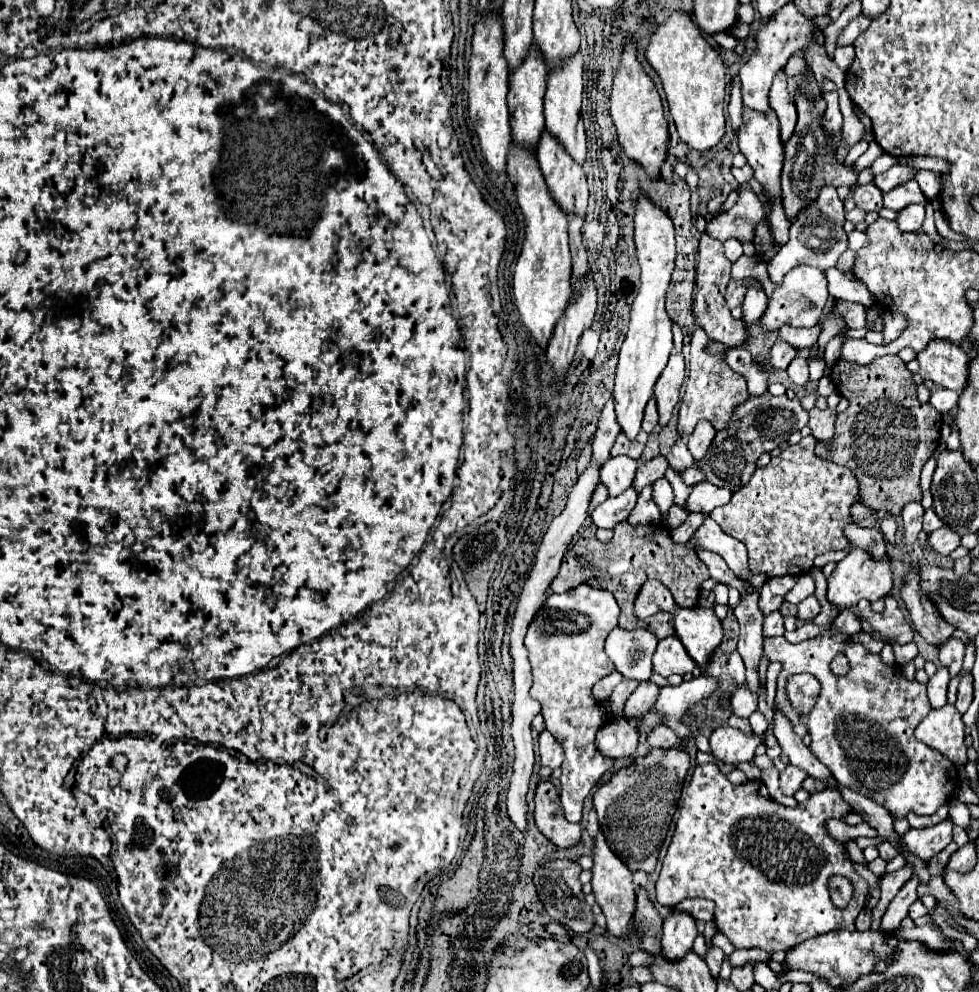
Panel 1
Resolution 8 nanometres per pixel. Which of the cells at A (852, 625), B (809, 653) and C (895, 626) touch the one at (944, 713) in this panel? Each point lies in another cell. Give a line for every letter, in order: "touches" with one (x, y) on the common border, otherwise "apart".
A: apart
B: touches (929, 746)
C: apart

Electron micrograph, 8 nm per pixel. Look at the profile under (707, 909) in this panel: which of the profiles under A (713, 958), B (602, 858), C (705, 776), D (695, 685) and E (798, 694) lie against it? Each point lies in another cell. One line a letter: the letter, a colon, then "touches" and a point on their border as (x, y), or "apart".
A: apart
B: apart
C: touches (699, 897)
D: apart
E: apart

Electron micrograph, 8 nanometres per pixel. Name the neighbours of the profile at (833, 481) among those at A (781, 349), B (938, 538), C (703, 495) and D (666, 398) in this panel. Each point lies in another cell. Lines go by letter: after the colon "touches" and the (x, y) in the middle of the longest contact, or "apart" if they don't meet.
A: apart
B: apart
C: touches (720, 505)
D: apart

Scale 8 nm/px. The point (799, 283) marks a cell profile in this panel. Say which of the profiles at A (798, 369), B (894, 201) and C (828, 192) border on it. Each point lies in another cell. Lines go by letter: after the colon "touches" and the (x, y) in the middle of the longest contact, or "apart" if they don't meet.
A: apart
B: apart
C: touches (797, 266)

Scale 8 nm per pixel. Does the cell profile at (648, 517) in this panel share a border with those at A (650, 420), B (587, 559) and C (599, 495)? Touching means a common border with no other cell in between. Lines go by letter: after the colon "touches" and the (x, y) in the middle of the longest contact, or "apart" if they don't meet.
A: apart
B: touches (643, 524)
C: apart

